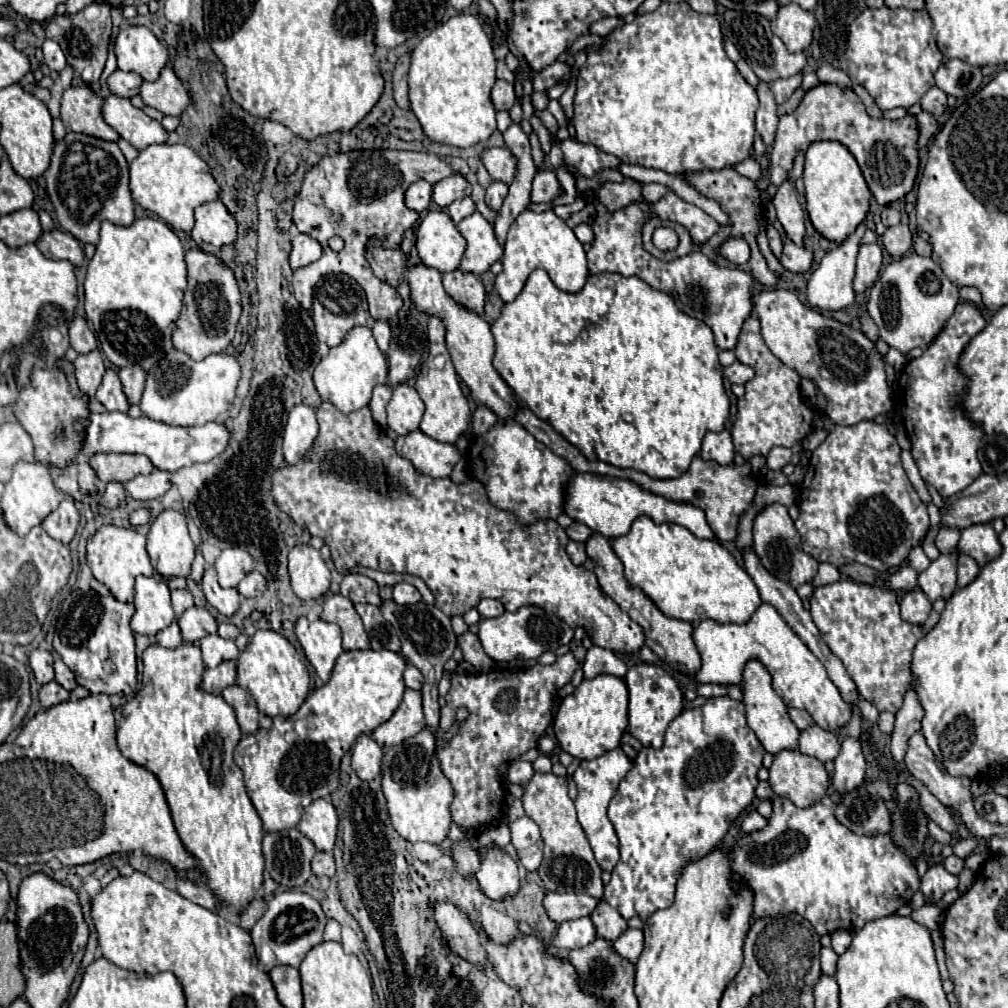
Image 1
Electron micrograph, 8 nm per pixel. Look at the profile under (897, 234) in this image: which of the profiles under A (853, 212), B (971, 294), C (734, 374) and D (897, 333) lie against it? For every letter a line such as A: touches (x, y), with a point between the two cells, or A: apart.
A: apart
B: apart
C: apart
D: touches (903, 256)

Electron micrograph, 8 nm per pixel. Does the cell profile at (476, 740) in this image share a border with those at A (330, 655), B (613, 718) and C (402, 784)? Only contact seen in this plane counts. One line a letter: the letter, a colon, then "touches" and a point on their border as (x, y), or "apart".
A: apart
B: touches (552, 717)
C: touches (449, 781)

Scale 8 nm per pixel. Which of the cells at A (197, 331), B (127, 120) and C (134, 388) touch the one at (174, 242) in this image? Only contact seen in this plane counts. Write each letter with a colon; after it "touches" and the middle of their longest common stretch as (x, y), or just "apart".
A: touches (182, 299)
B: apart
C: touches (133, 364)

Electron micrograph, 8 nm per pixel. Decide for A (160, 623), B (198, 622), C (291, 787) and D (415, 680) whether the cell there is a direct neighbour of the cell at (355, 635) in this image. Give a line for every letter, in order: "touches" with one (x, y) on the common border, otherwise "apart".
A: apart
B: apart
C: touches (357, 649)
D: apart

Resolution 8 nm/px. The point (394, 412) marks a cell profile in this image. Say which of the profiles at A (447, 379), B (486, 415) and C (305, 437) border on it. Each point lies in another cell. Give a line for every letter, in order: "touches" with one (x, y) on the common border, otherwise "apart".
A: touches (423, 403)
B: apart
C: apart

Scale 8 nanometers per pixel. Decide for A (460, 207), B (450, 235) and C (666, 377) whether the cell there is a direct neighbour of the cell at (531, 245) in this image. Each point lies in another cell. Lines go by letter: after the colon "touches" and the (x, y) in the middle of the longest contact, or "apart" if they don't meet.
A: apart
B: apart
C: touches (552, 282)

